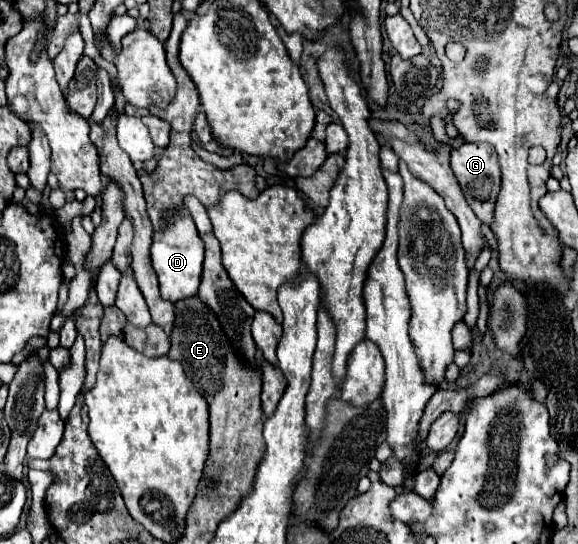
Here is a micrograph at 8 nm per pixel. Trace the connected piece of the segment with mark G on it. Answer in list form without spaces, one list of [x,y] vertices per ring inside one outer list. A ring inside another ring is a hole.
[[[463,143],[457,149],[451,149],[451,169],[465,193],[467,203],[471,209],[477,213],[477,217],[491,225],[493,223],[493,213],[495,213],[495,201],[501,189],[501,173],[499,173],[499,163],[497,155],[491,145],[487,143]]]

